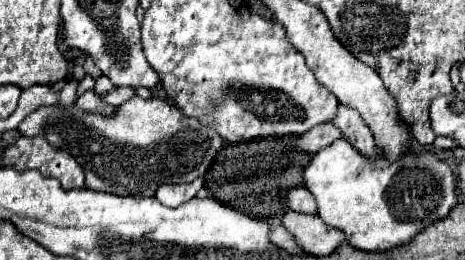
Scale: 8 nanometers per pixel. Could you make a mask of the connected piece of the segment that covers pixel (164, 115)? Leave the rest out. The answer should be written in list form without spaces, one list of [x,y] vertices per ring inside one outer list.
[[[133,97],[123,101],[113,113],[99,113],[99,111],[81,111],[75,105],[69,105],[67,109],[63,107],[53,107],[53,105],[41,105],[33,113],[29,113],[17,127],[21,135],[25,137],[35,137],[41,135],[45,137],[51,145],[65,147],[71,151],[75,161],[83,167],[85,171],[85,185],[95,191],[107,191],[115,195],[139,195],[145,193],[147,197],[155,195],[155,191],[161,185],[177,185],[185,181],[193,181],[197,177],[203,177],[207,167],[211,165],[211,159],[215,153],[221,149],[223,139],[215,135],[209,127],[203,127],[197,119],[185,117],[175,105],[169,105],[163,99],[149,97]]]

